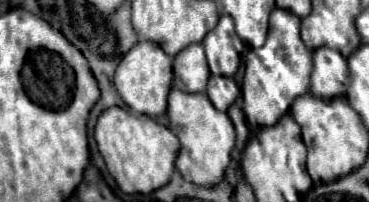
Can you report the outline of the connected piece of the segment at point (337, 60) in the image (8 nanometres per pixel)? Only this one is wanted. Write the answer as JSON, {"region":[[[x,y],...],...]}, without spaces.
{"region":[[[319,47],[313,51],[311,93],[319,99],[333,99],[345,95],[349,85],[347,59],[331,47]]]}

